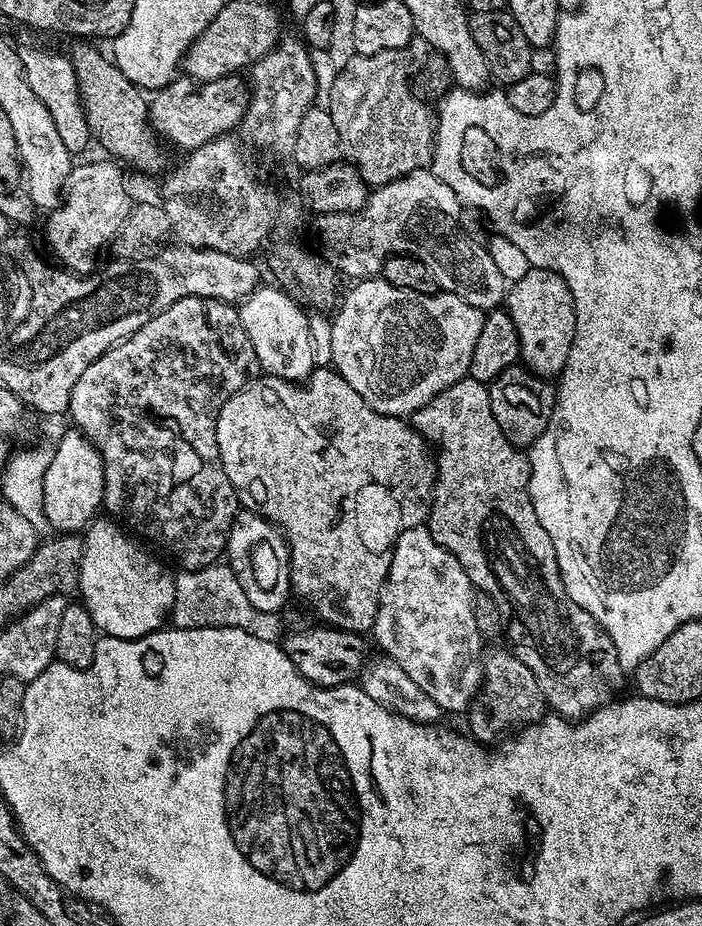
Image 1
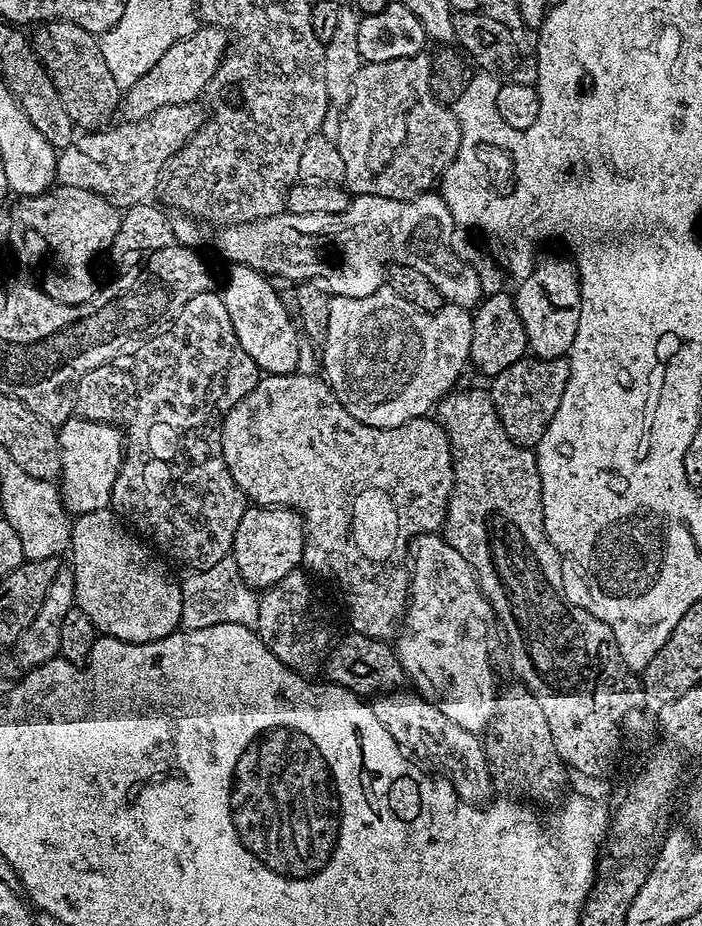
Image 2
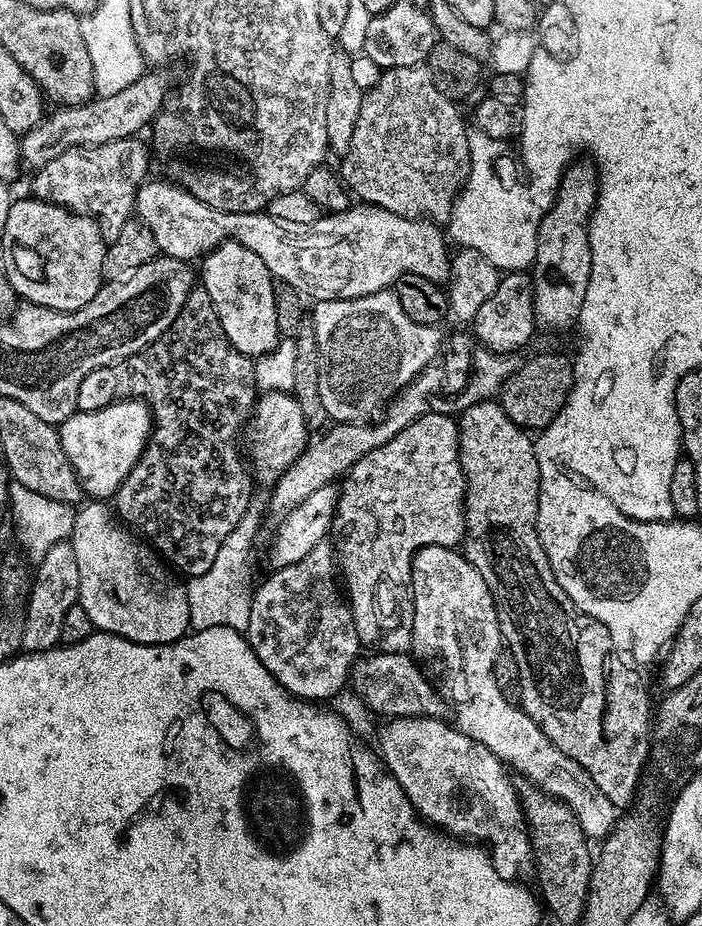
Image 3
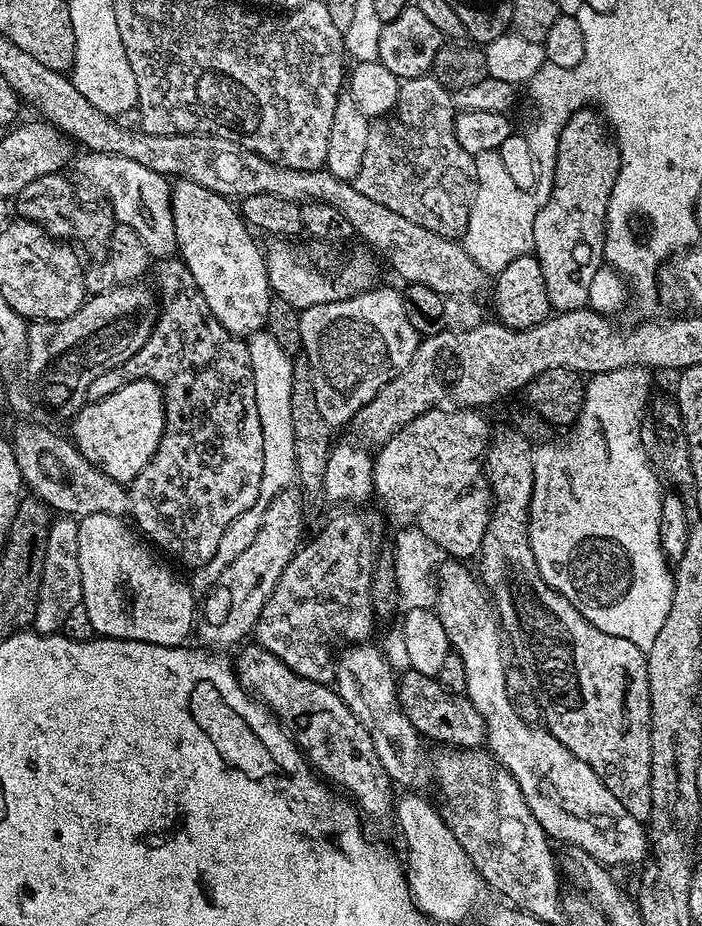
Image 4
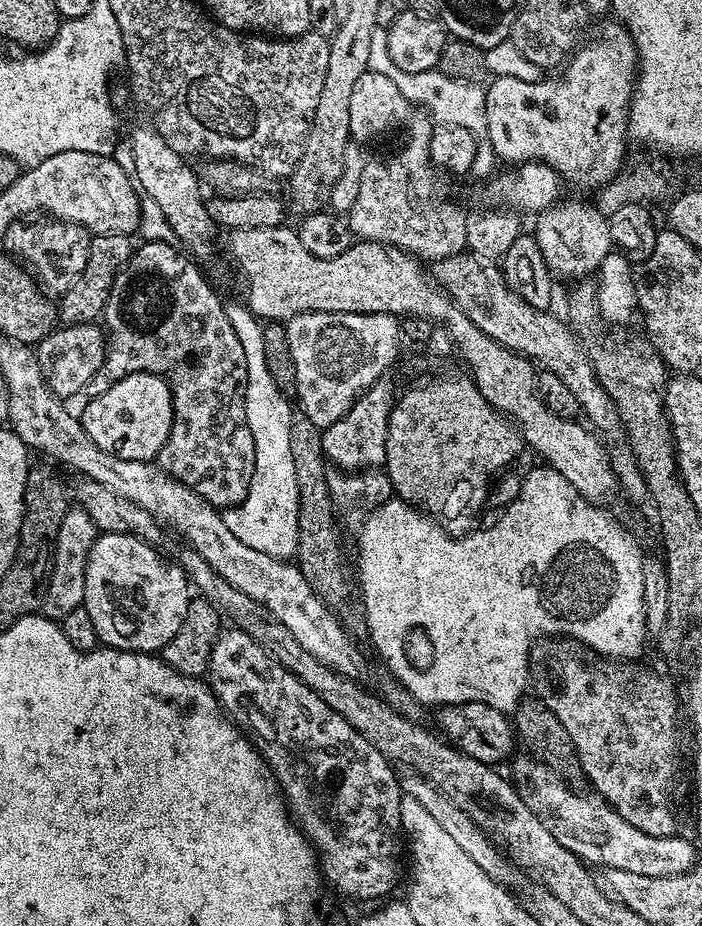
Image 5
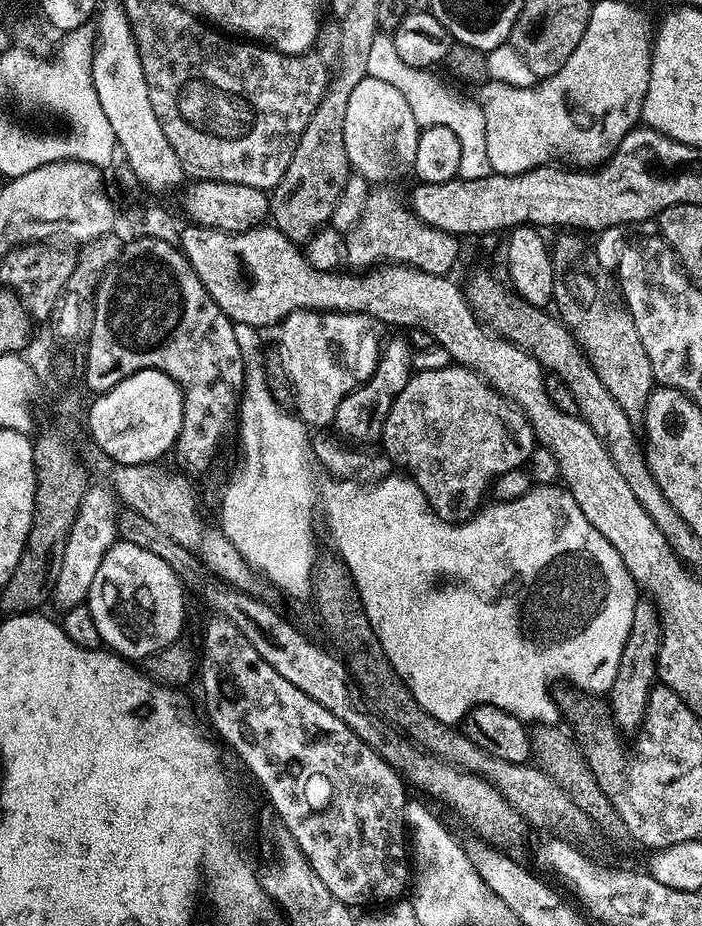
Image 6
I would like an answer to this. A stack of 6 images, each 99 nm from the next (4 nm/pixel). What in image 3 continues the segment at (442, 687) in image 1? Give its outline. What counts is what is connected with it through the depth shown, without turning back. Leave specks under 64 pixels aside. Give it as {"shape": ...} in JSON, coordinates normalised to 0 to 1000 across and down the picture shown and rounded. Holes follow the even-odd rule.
{"shape":[[[608,587],[587,605],[590,685],[587,704],[600,714],[627,713],[638,729],[637,755],[648,785],[675,801],[692,806],[719,827],[742,834],[745,841],[769,854],[808,868],[819,877],[833,903],[860,905],[876,894],[880,874],[835,836],[781,794],[752,774],[745,763],[717,752],[704,732],[707,712],[715,707],[712,673],[707,651],[692,633],[692,624],[665,600],[650,592]]]}

